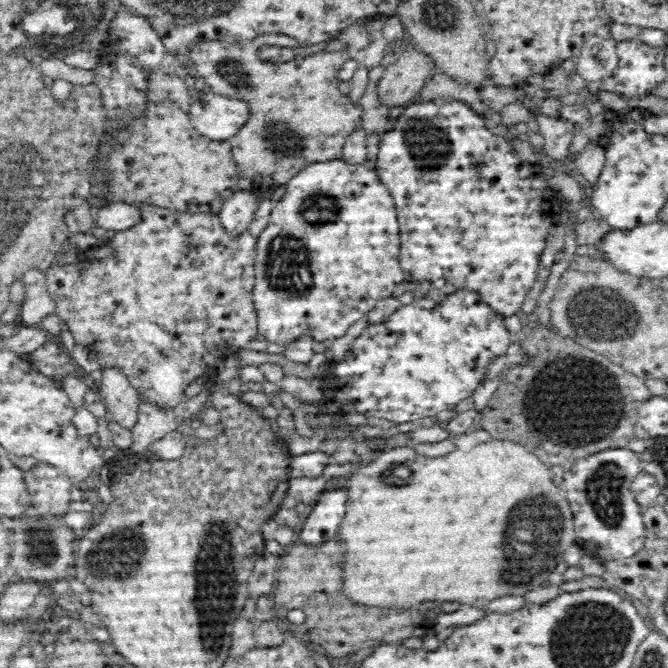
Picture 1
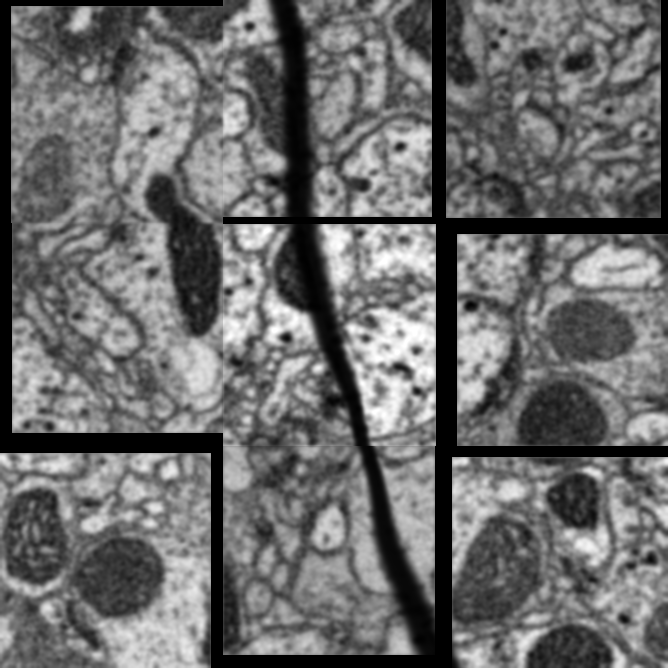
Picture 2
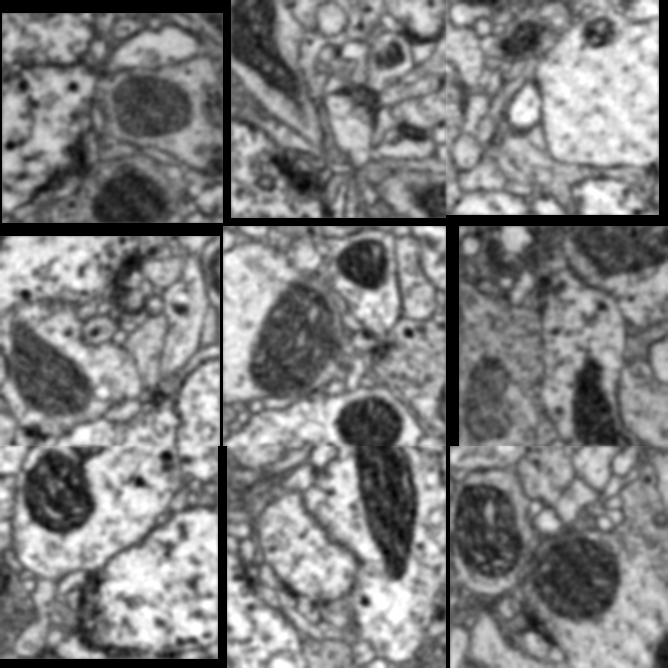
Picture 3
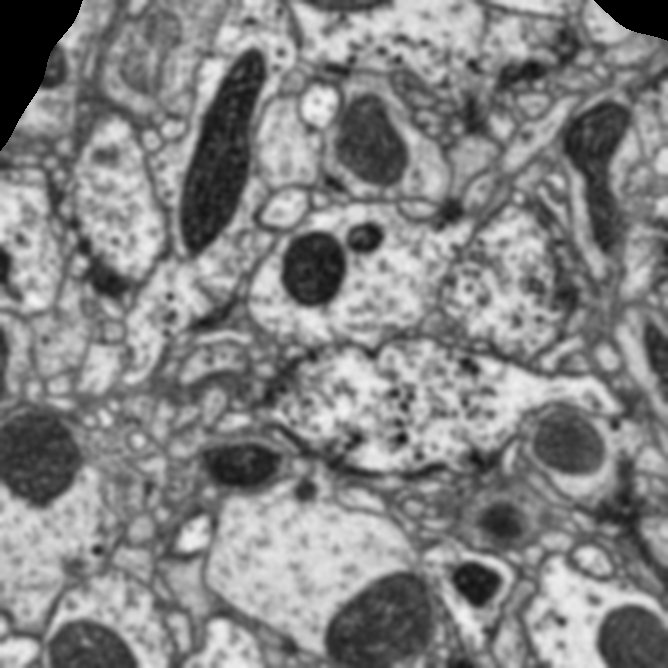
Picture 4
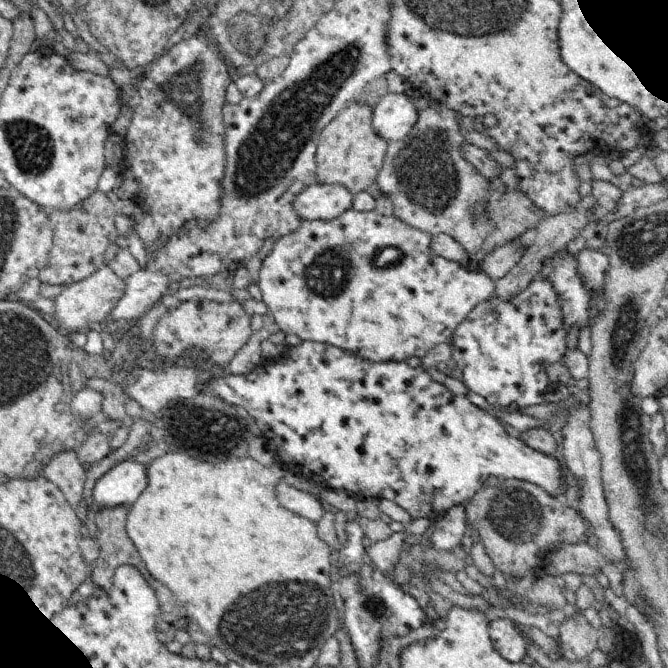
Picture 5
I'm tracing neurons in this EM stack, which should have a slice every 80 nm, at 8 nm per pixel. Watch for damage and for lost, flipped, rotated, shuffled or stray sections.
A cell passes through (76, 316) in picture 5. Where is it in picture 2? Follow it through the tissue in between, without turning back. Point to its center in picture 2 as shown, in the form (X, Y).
(181, 427)

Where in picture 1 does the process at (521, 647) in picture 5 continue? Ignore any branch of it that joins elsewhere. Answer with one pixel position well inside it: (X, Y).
(657, 417)

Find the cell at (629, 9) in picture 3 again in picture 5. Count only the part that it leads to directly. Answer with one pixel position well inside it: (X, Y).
(299, 500)

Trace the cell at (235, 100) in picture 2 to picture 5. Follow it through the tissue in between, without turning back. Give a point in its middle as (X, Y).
(395, 116)

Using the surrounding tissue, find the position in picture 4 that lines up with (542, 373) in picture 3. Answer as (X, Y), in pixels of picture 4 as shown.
(204, 50)

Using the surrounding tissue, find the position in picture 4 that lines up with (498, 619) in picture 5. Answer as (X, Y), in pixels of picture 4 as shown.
(584, 547)

